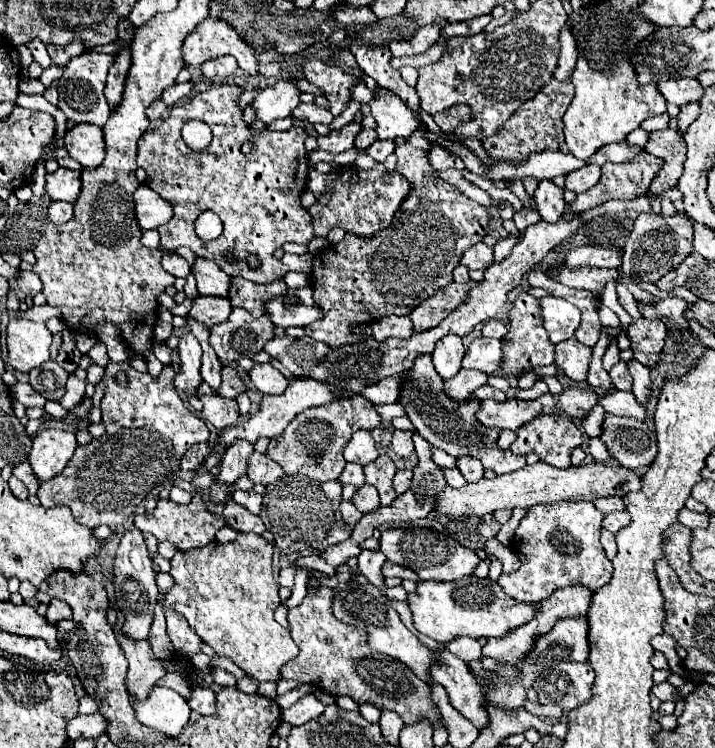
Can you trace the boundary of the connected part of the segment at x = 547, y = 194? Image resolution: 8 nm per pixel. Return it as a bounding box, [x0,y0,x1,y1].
[534,180,566,222]

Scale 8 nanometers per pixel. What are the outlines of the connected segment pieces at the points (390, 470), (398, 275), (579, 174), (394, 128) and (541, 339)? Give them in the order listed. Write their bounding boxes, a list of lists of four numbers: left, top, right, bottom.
[[364,454,396,506],[306,124,490,348],[566,164,600,194],[370,88,418,138],[500,292,554,376]]

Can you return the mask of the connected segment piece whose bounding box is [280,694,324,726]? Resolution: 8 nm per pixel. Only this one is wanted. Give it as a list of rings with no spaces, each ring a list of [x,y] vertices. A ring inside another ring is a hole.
[[[306,694],[298,704],[294,704],[292,708],[282,708],[282,720],[292,724],[292,726],[300,726],[316,716],[320,716],[324,712],[324,704],[314,696],[314,694]]]

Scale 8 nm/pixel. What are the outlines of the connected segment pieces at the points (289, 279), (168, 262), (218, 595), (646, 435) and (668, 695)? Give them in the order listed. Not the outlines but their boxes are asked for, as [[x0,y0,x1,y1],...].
[[284,272,310,288],[162,252,192,278],[158,534,298,682],[600,414,658,470],[652,682,678,702]]

